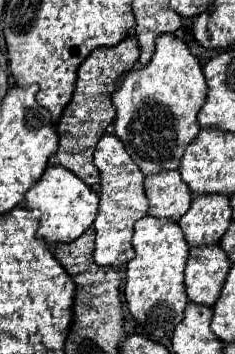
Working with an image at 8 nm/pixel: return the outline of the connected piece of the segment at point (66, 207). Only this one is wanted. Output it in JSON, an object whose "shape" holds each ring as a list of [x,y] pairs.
{"shape":[[[49,166],[41,180],[27,192],[25,196],[25,206],[29,210],[39,210],[39,230],[37,238],[45,240],[49,246],[61,244],[61,242],[73,242],[77,240],[85,230],[91,228],[97,216],[97,206],[99,206],[99,196],[85,188],[83,182],[71,172],[61,166]]]}

